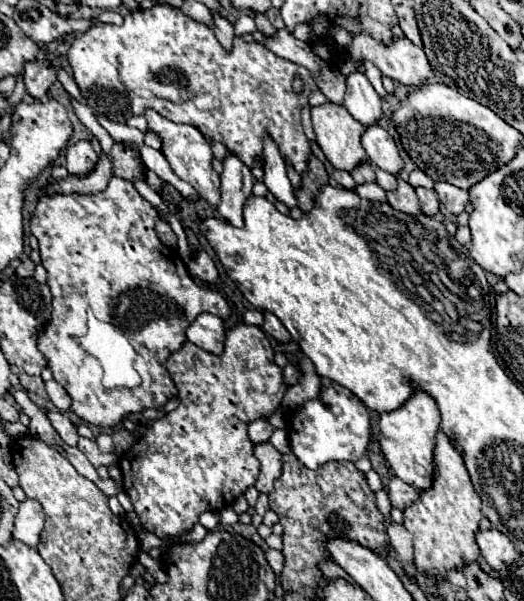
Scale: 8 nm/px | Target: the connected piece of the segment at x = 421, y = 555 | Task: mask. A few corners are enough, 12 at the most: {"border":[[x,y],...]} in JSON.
{"border":[[437,435],[431,489],[405,509],[417,569],[445,581],[481,557],[481,499]]}

